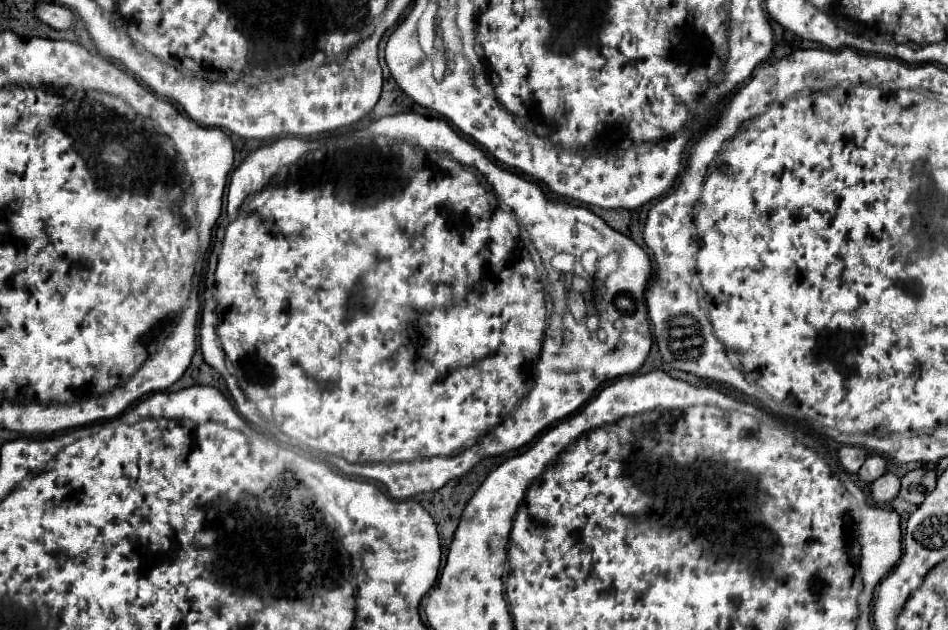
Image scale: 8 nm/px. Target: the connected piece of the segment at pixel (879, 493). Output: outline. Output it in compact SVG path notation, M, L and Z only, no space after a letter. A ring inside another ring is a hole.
M885 473L881 475L877 481L871 483L871 497L877 505L885 505L891 503L897 495L899 495L899 477L893 473Z

